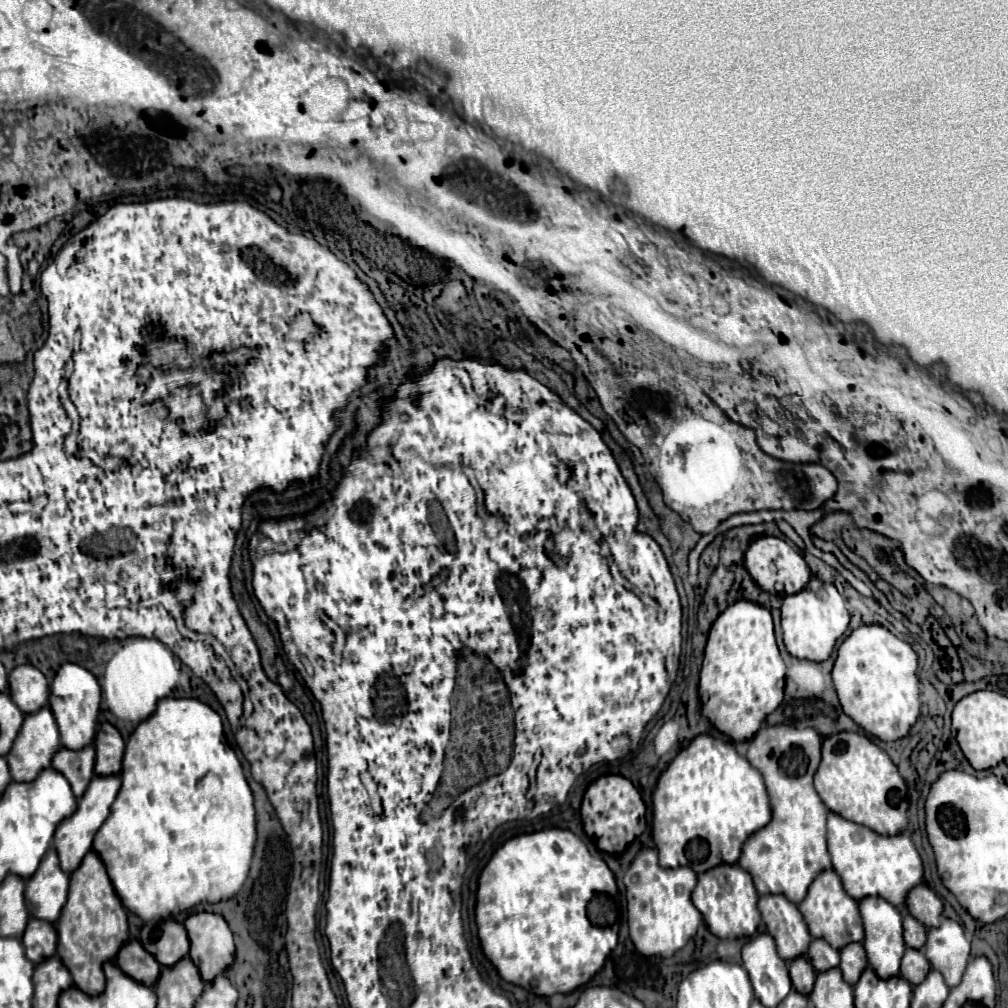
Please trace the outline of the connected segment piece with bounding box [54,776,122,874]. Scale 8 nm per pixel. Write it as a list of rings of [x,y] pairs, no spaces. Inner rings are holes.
[[[96,776],[96,780],[92,780],[92,788],[88,788],[88,792],[84,792],[84,796],[78,800],[76,812],[68,820],[64,820],[64,824],[60,824],[60,828],[56,830],[54,846],[60,858],[60,868],[66,874],[72,874],[80,866],[82,858],[90,852],[96,832],[100,830],[104,820],[110,816],[110,806],[114,804],[120,792],[120,784],[122,784],[120,776]]]

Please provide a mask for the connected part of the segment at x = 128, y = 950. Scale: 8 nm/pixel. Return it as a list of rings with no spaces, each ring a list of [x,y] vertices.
[[[132,940],[132,944],[124,944],[116,964],[124,974],[146,986],[154,986],[160,976],[160,964],[156,964],[156,958],[148,954],[138,940]]]

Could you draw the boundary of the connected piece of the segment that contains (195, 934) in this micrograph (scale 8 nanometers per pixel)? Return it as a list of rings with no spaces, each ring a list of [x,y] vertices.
[[[198,912],[184,922],[190,938],[190,958],[200,968],[200,976],[210,984],[218,974],[226,972],[236,954],[234,936],[226,920],[218,914]]]

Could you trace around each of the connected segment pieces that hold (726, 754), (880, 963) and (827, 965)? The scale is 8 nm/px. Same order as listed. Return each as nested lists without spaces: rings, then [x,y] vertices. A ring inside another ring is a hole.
[[[698,736],[690,742],[688,748],[670,762],[662,772],[654,788],[654,832],[652,838],[658,848],[662,868],[690,866],[696,874],[702,874],[720,864],[736,864],[742,846],[760,828],[768,826],[772,820],[772,806],[760,772],[736,752],[730,742],[724,742],[714,736]]]
[[[864,898],[860,900],[860,914],[864,920],[864,930],[866,930],[866,938],[864,938],[864,948],[868,944],[868,962],[874,968],[874,972],[882,978],[882,980],[890,980],[894,976],[900,974],[900,960],[906,952],[906,944],[902,938],[902,916],[900,912],[888,904],[884,898]]]
[[[812,940],[806,960],[814,966],[816,972],[826,972],[832,968],[838,968],[840,964],[840,952],[834,950],[826,940]]]

